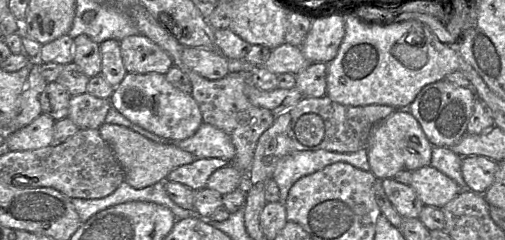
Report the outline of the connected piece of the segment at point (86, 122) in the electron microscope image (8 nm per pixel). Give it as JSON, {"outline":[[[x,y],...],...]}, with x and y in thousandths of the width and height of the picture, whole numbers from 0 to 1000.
{"outline":[[[172,383],[143,400],[135,488],[158,538],[196,538],[222,446],[218,413],[192,408]]]}

